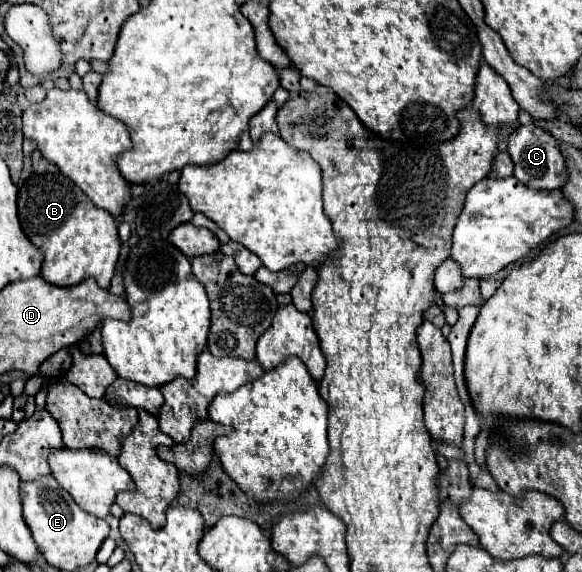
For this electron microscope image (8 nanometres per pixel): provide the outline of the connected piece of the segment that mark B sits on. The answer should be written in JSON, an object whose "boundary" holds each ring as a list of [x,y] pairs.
{"boundary":[[[60,173],[32,175],[28,181],[20,185],[18,213],[20,213],[22,231],[32,241],[32,245],[36,245],[44,253],[44,261],[40,269],[40,277],[44,281],[58,287],[70,287],[92,277],[102,289],[110,289],[110,281],[120,257],[120,239],[118,239],[116,221],[106,209],[98,209],[68,177],[62,177]]]}

